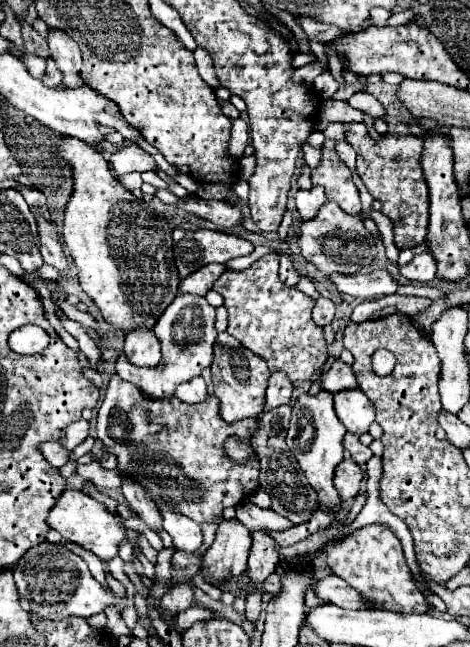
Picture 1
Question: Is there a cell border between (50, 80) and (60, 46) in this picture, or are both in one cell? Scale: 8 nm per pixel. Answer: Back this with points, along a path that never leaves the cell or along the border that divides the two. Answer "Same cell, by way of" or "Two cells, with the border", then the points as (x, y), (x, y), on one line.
Two cells, with the border (50, 57), (54, 59), (54, 62), (57, 62), (58, 70), (62, 71), (63, 76), (61, 87)

